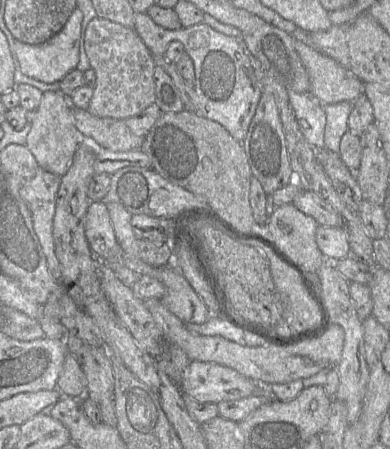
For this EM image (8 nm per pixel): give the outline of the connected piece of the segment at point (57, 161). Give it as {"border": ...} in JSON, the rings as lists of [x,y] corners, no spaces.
{"border":[[[43,92],[31,129],[26,137],[26,147],[36,159],[40,168],[62,177],[70,168],[74,155],[84,141],[74,124],[72,105],[60,92]]]}

